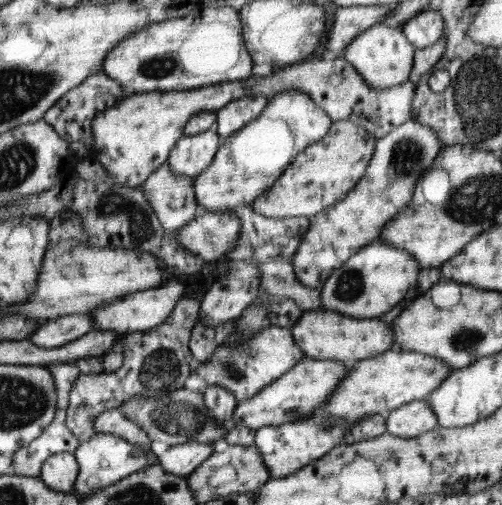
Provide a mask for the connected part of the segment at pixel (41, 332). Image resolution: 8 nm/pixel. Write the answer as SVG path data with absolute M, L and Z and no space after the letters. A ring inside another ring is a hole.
M89 314L59 316L39 324L27 340L42 348L61 348L62 345L87 336L94 330L95 325Z

